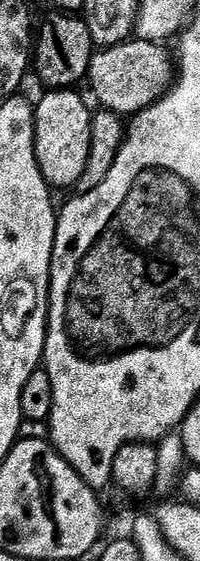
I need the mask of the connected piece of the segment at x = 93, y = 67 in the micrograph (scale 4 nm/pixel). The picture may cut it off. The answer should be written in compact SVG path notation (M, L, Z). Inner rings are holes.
M132 37L126 43L96 50L91 59L86 82L91 82L91 91L102 110L124 117L134 117L147 107L159 102L159 51L160 44Z

